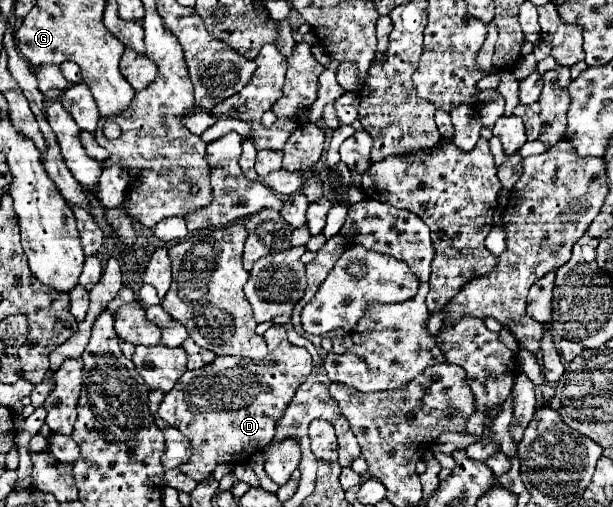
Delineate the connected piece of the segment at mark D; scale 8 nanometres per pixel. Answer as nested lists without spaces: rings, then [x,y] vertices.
[[[273,326],[263,334],[269,354],[263,360],[241,360],[235,356],[217,356],[211,364],[205,364],[203,368],[187,370],[179,382],[173,386],[171,392],[165,394],[159,416],[179,428],[189,440],[191,440],[191,460],[181,466],[181,472],[191,476],[197,482],[203,482],[211,476],[215,466],[219,464],[239,464],[249,460],[255,452],[261,452],[265,444],[275,434],[275,422],[283,416],[283,410],[287,408],[289,400],[293,398],[299,384],[305,382],[305,378],[311,374],[311,354],[305,348],[293,346],[287,340],[287,328],[285,326]]]

